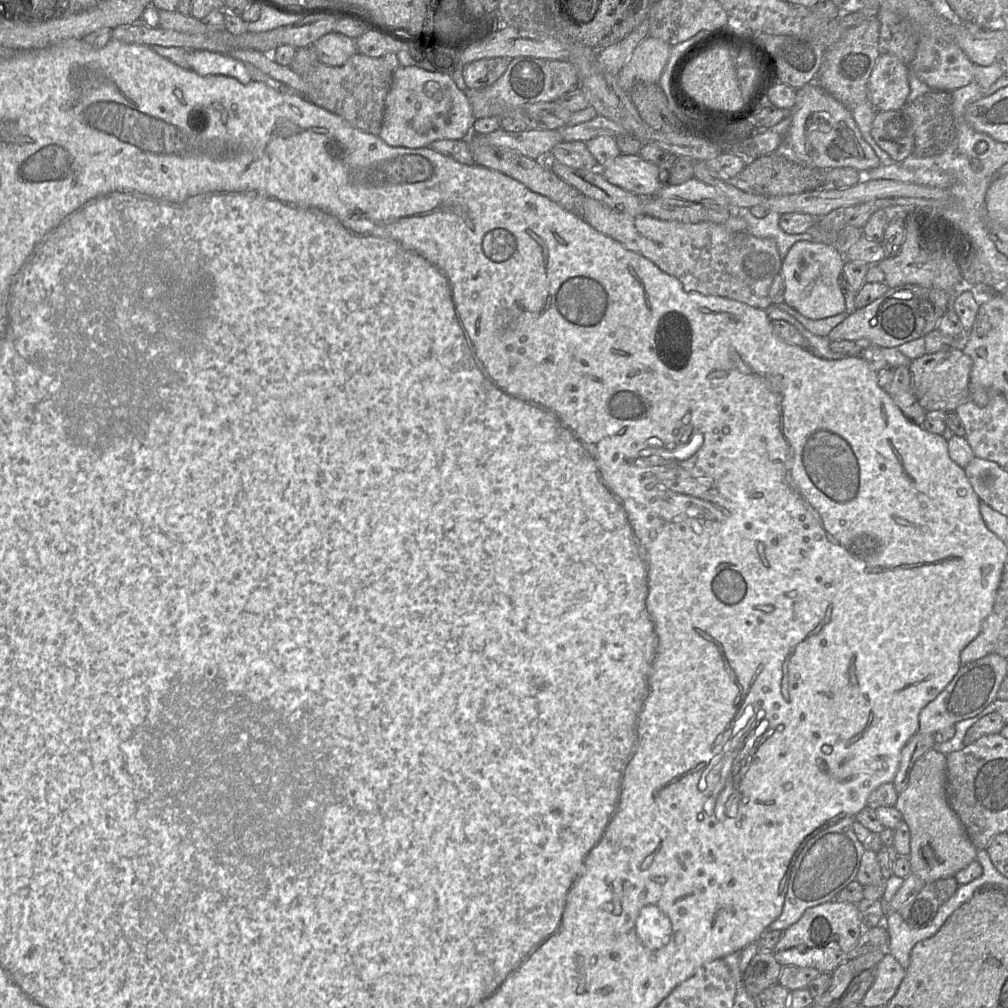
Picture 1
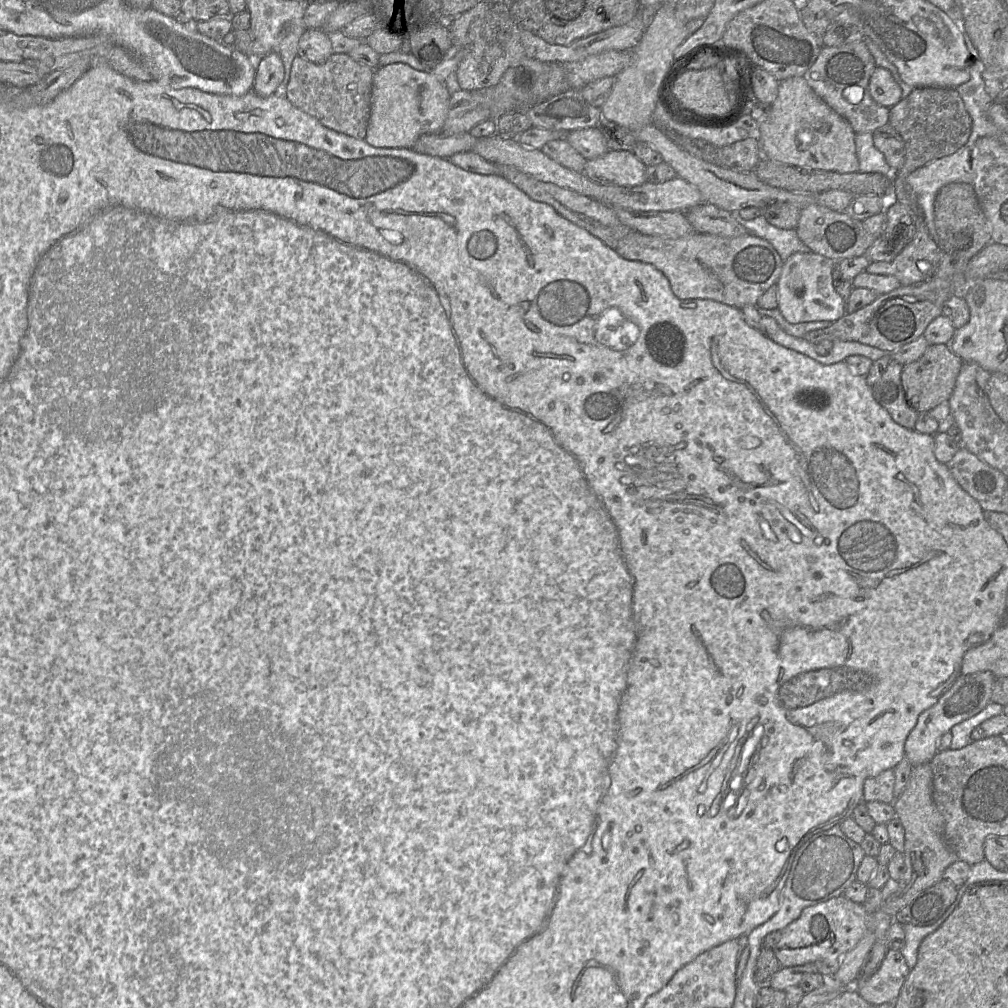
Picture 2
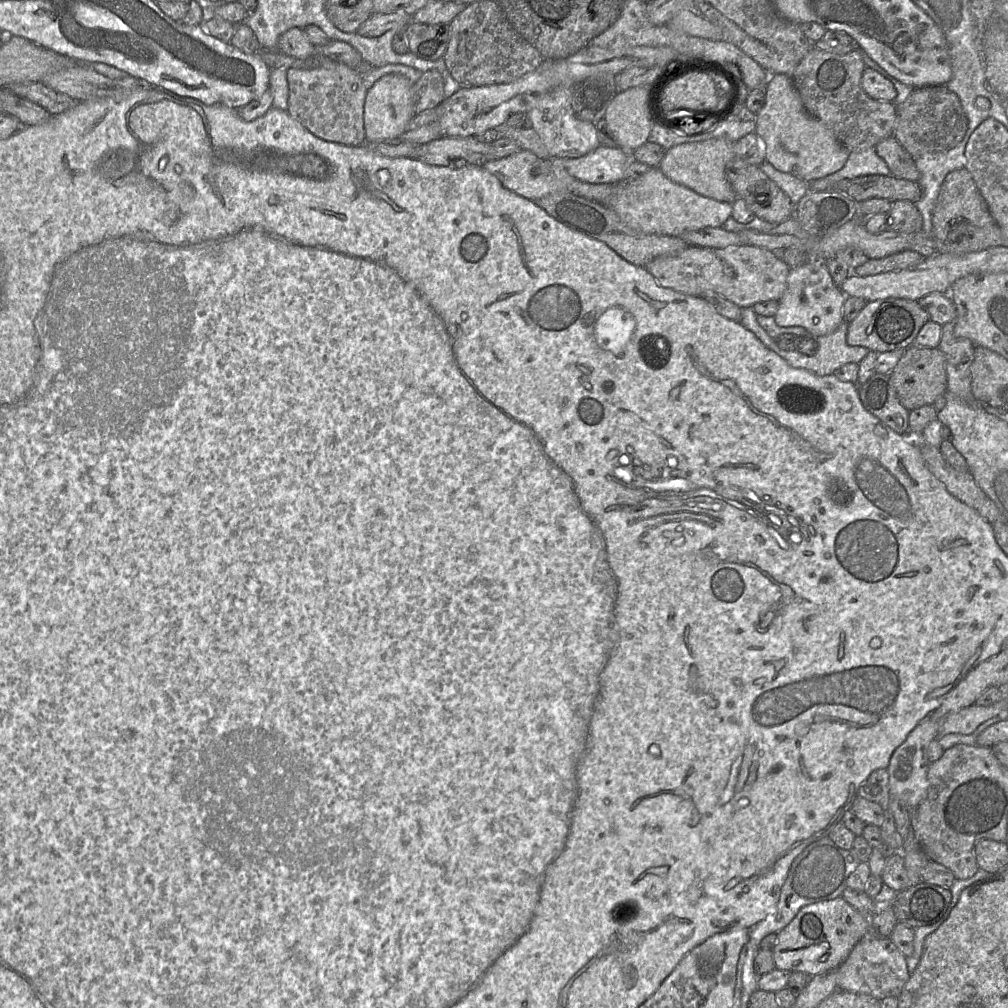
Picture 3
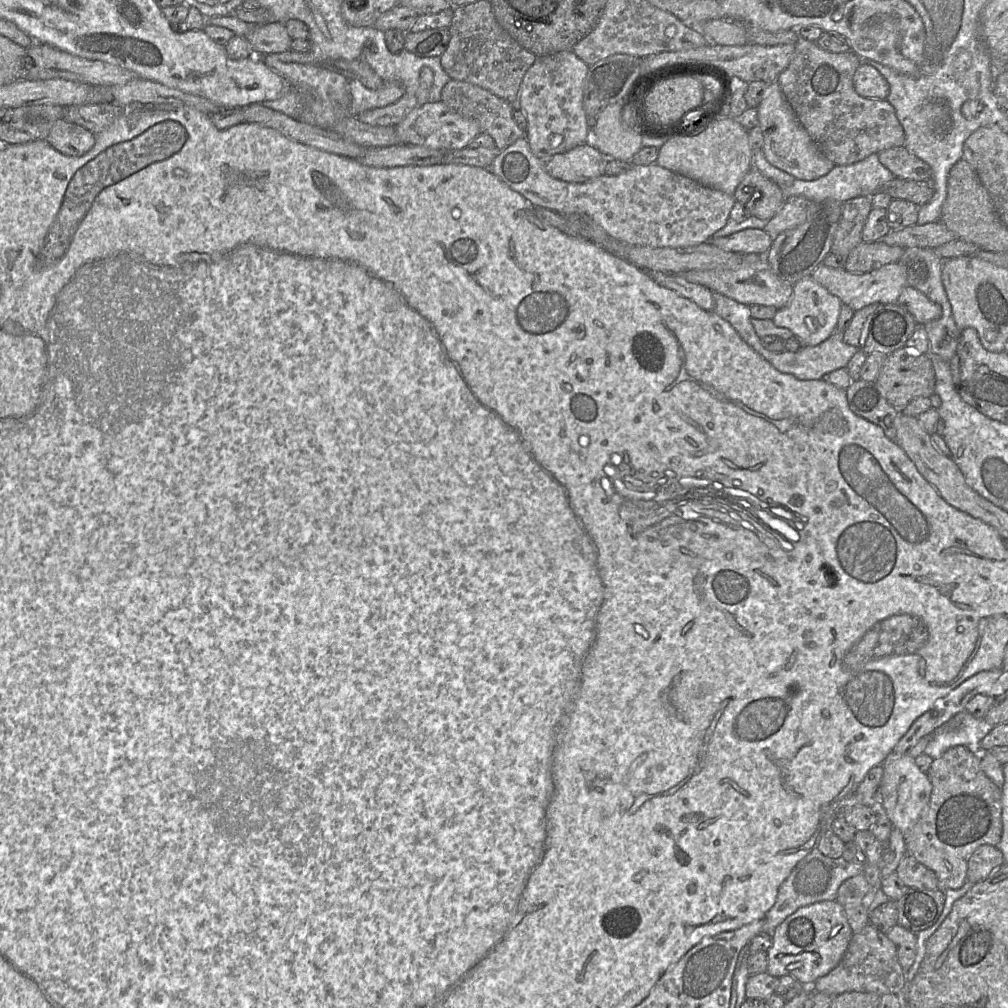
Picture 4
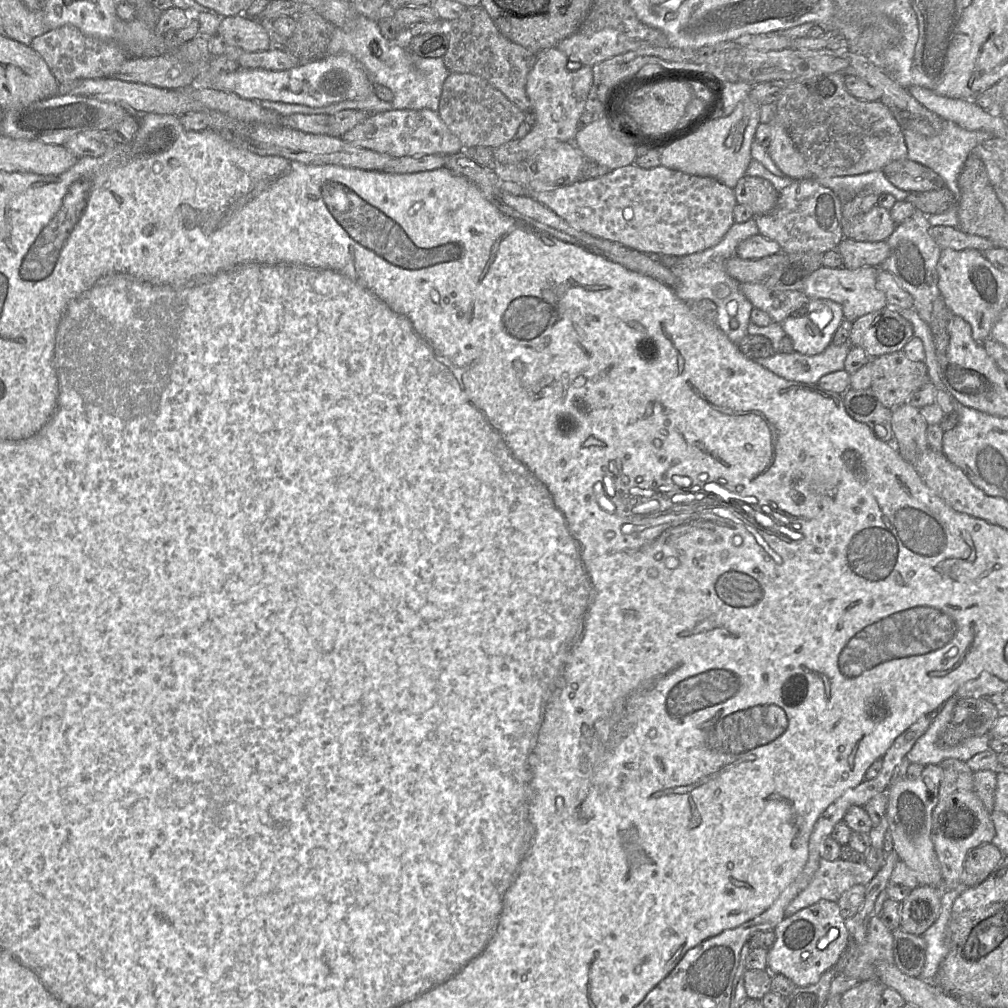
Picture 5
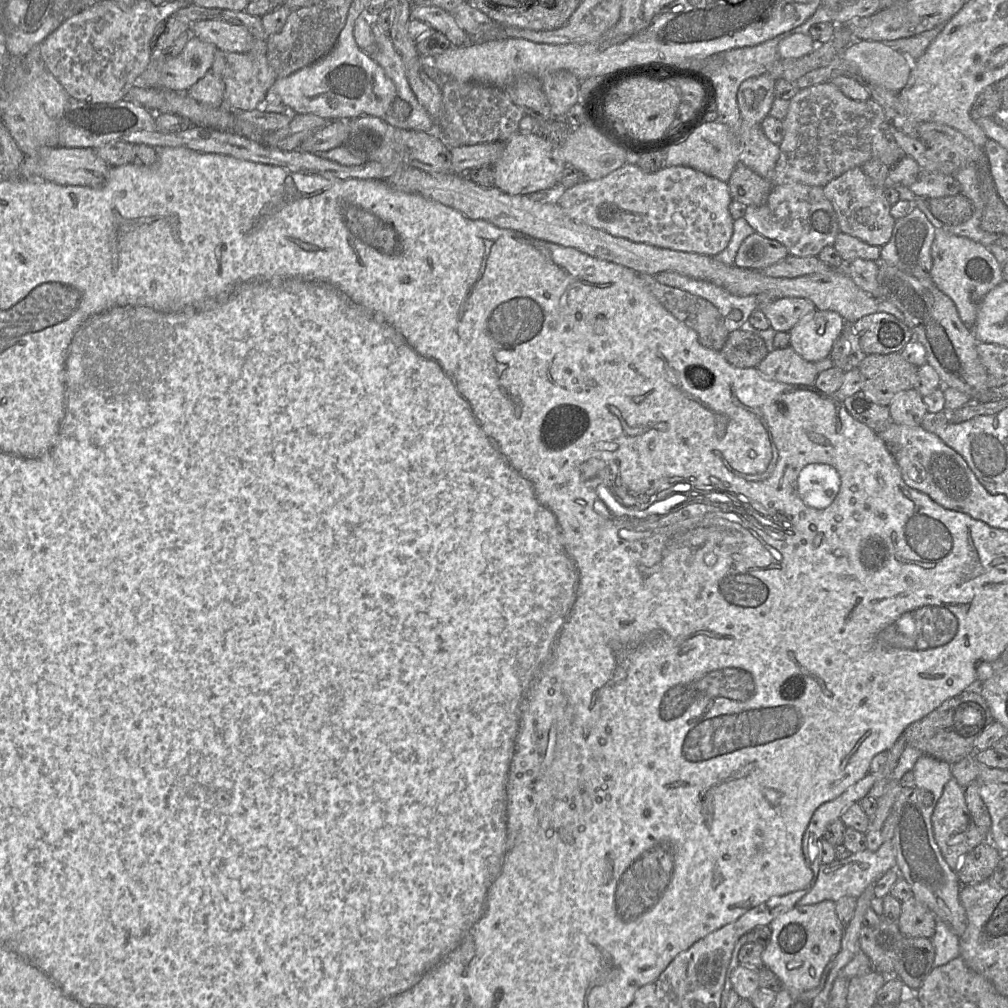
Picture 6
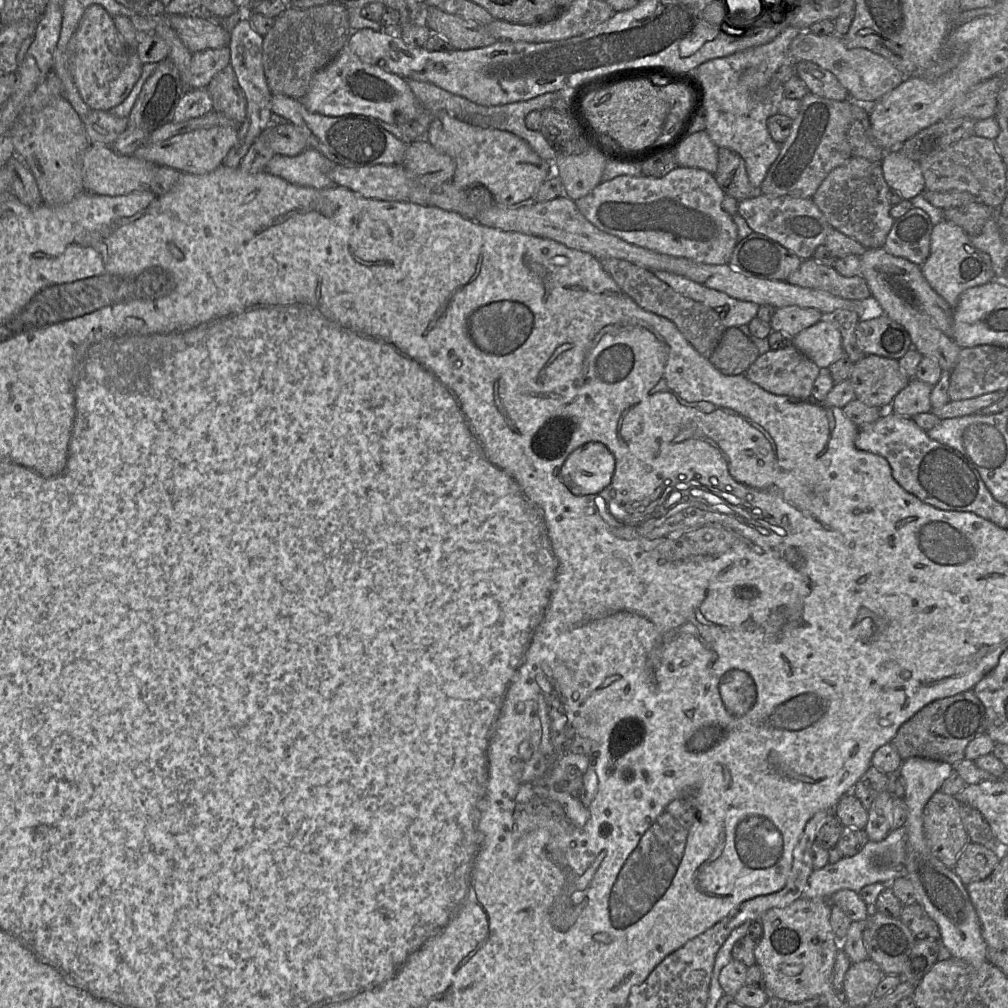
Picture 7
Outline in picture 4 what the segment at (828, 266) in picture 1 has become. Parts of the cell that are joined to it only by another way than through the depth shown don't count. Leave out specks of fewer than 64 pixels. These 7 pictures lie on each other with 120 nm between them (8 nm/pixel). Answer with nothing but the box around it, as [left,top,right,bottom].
[772,276,841,346]

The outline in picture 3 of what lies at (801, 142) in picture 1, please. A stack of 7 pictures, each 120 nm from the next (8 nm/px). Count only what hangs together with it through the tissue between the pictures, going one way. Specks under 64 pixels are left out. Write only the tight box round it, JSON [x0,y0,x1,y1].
[755,74,850,183]

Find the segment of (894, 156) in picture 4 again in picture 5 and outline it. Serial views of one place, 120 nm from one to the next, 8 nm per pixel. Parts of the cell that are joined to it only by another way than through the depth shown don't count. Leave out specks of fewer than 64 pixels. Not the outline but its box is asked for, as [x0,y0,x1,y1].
[882,158,946,192]

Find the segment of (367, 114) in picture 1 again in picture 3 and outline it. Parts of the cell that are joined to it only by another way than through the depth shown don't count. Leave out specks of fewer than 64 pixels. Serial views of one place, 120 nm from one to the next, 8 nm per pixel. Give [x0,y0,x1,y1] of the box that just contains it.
[287,56,367,146]

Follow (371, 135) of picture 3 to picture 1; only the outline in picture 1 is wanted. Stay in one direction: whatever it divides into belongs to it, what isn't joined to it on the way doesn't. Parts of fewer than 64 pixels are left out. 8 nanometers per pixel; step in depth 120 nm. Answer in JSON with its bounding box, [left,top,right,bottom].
[378,66,475,148]

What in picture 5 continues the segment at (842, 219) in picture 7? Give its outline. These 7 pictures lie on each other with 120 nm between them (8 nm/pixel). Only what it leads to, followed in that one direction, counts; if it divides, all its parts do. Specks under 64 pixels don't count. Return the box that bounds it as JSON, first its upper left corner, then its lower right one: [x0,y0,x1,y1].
[843,205,897,241]

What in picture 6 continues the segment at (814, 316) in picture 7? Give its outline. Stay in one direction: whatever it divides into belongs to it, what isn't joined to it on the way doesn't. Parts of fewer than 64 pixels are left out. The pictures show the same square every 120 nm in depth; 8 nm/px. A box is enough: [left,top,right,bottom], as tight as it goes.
[757,297,817,332]

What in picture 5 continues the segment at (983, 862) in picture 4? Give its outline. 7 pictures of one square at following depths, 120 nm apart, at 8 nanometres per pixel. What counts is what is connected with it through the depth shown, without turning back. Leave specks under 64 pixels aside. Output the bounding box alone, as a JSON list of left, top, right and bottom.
[961,843,1004,888]

